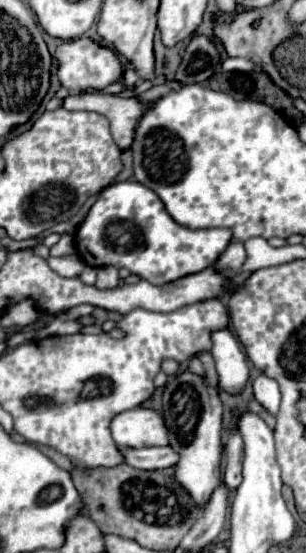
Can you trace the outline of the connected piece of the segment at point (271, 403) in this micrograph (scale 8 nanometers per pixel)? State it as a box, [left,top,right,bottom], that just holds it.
[253,375,281,415]

